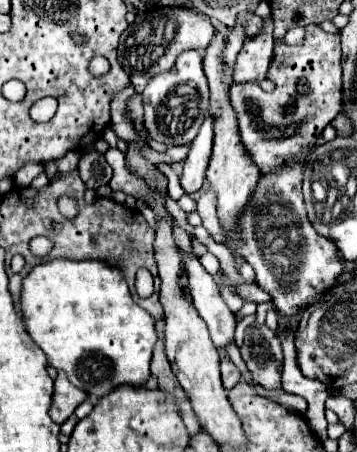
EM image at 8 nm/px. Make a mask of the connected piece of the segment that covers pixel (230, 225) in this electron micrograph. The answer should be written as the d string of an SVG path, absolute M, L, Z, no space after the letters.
M216 30L212 42L208 44L202 64L204 64L204 74L210 84L210 104L216 106L216 126L214 126L214 148L212 148L212 158L206 170L206 178L210 182L210 190L216 192L218 196L218 216L222 226L228 230L230 238L236 238L234 242L240 244L236 224L238 216L244 210L246 202L252 198L252 192L256 188L256 182L260 178L258 166L248 158L248 150L244 150L244 144L240 142L240 132L238 132L238 122L236 122L236 112L232 110L230 104L230 90L224 86L224 62L220 62L220 50L224 50L224 34Z

